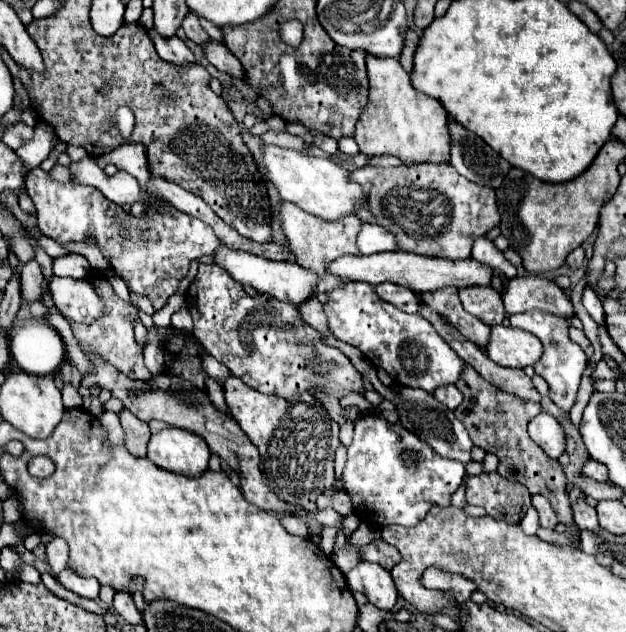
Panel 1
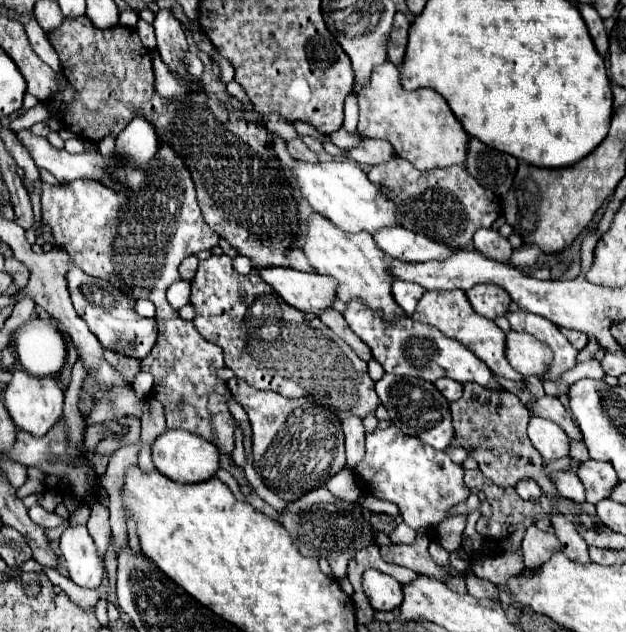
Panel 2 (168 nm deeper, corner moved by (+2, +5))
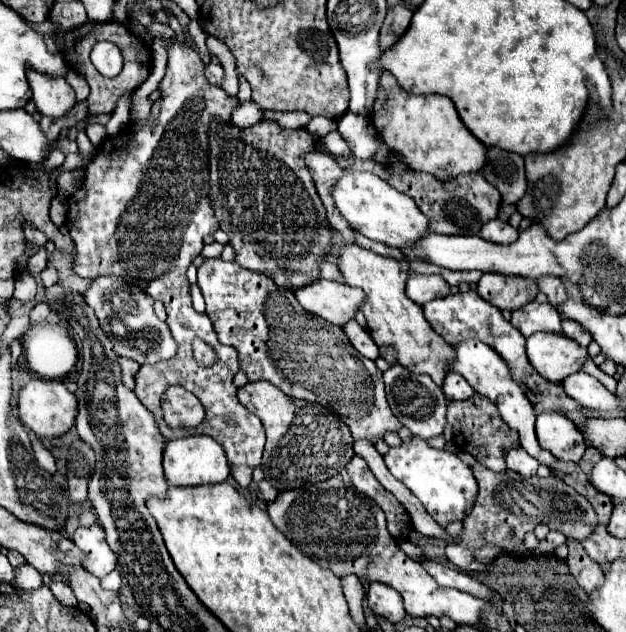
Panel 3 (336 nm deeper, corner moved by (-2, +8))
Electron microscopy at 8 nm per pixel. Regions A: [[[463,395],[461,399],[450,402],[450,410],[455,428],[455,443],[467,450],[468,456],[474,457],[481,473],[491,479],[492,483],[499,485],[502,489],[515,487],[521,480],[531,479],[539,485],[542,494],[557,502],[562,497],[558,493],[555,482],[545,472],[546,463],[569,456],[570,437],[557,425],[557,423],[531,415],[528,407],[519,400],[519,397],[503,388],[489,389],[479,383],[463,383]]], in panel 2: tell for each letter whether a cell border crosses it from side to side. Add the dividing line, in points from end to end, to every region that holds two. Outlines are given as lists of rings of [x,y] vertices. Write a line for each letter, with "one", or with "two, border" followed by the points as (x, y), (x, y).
A: two, border (531, 415), (527, 423), (526, 433), (532, 446), (546, 462)

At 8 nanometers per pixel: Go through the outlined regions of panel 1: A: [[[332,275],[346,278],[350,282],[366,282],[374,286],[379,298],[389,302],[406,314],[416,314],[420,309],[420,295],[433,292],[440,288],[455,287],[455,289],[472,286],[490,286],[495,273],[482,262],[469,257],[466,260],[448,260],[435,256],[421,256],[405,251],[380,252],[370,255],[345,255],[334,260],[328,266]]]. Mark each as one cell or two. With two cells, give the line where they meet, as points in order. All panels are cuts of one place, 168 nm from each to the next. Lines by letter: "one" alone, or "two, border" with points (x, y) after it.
A: two, border (374, 287), (379, 283), (392, 282), (408, 287), (415, 293)

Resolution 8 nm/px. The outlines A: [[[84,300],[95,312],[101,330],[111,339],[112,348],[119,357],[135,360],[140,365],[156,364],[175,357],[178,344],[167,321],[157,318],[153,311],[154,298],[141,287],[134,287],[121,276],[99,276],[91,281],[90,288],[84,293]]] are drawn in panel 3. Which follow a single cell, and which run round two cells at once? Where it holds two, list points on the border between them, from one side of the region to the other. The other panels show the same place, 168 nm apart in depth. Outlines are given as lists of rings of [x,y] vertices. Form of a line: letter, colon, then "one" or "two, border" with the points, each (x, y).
A: one

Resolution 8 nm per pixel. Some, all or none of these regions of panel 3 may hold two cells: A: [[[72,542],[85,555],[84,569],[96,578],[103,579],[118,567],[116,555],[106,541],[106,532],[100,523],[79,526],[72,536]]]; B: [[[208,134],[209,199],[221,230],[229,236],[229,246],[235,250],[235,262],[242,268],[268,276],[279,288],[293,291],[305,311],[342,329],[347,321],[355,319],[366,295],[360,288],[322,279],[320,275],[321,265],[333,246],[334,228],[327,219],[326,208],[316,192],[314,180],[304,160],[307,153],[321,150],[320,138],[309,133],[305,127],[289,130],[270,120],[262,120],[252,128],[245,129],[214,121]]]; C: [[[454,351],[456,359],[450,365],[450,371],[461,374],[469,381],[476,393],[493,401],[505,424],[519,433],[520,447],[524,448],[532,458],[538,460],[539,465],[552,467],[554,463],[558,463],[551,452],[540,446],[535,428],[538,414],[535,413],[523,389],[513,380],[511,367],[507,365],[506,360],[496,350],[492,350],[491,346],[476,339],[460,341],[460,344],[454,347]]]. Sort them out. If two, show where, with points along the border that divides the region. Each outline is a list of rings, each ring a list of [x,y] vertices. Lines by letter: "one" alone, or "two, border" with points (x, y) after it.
A: one
B: two, border (321, 279), (312, 280), (298, 287), (293, 292)
C: one

